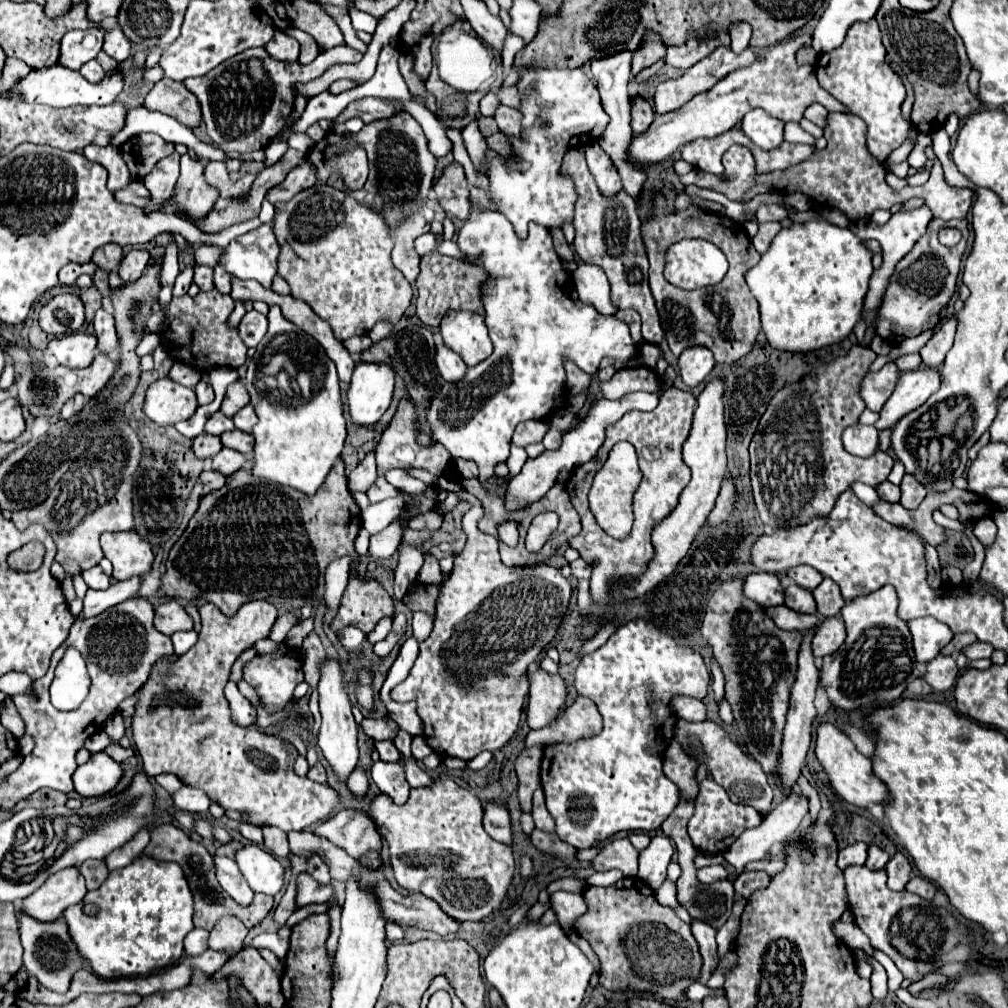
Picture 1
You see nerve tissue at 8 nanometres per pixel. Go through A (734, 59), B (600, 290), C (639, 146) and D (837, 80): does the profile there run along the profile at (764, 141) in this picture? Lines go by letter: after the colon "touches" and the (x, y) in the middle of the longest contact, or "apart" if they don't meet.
A: apart
B: apart
C: touches (765, 111)
D: apart

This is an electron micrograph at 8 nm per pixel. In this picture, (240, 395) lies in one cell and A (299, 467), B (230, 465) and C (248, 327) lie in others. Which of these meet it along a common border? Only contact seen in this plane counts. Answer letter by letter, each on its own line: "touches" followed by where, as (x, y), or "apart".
A: touches (247, 390)
B: apart
C: apart

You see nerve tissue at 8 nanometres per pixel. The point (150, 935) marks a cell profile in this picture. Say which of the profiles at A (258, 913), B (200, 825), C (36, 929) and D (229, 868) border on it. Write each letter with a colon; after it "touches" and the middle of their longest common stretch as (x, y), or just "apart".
A: touches (184, 876)
B: apart
C: touches (73, 941)
D: apart

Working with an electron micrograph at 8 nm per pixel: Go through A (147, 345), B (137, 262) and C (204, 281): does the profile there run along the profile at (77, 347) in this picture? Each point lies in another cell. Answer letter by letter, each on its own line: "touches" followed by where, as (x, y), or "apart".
A: apart
B: apart
C: apart

